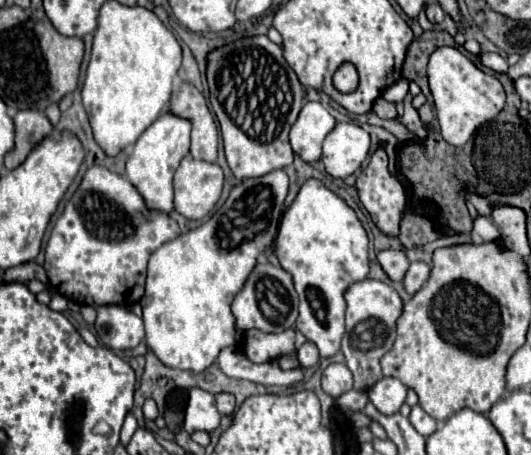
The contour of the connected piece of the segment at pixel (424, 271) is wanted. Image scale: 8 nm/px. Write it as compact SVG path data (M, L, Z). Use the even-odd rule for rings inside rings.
M412 262L406 276L404 276L404 288L408 294L414 294L422 284L424 280L430 276L430 266L424 264L424 262Z

